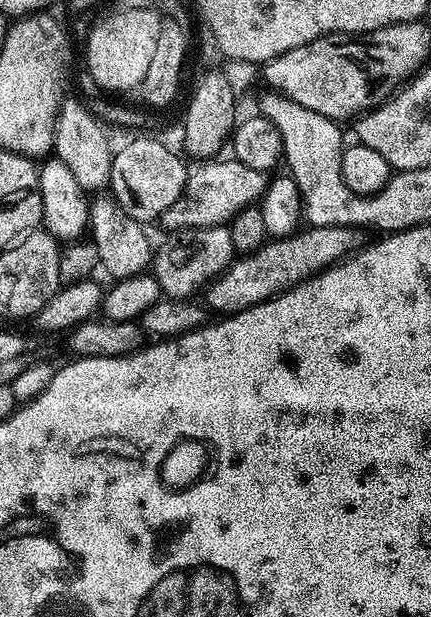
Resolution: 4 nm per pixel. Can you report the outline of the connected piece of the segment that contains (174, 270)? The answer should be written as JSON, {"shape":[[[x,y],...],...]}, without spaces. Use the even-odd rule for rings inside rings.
{"shape":[[[227,225],[205,227],[204,229],[185,229],[176,232],[163,246],[153,253],[153,275],[160,290],[168,298],[194,298],[194,293],[211,284],[216,277],[231,264],[236,256],[231,231]]]}

